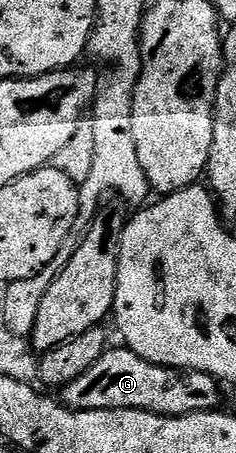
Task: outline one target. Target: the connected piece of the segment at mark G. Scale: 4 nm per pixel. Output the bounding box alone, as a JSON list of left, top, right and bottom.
[61,345,220,415]

